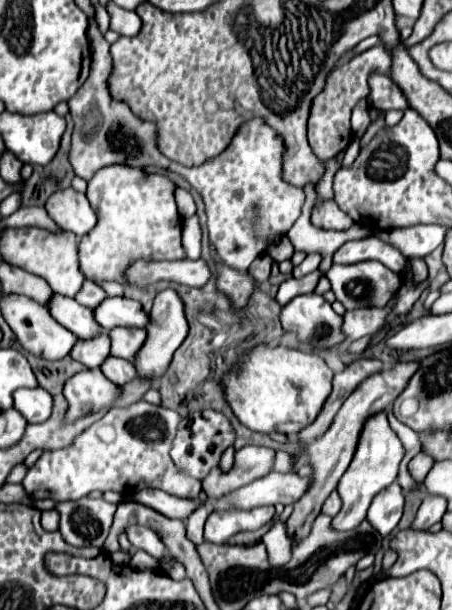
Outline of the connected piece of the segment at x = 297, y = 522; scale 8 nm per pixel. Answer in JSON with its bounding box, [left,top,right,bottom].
[287,362,419,542]

